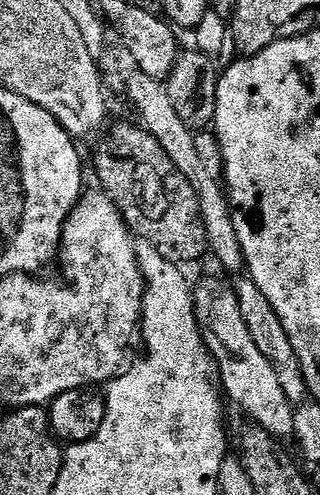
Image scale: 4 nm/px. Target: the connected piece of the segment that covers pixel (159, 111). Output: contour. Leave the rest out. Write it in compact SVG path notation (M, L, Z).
M131 70L127 76L127 96L140 116L138 119L142 127L146 128L147 132L161 144L161 149L165 150L172 159L173 166L185 176L188 183L193 186L193 190L196 191L197 200L200 202L200 218L207 235L210 255L215 255L216 262L225 271L242 273L245 268L243 251L241 242L237 242L237 229L233 227L231 203L227 201L224 185L217 178L212 178L207 173L207 168L201 163L197 154L195 132L189 126L185 126L185 122L181 122L173 101L169 99L166 83L153 78L150 72Z

